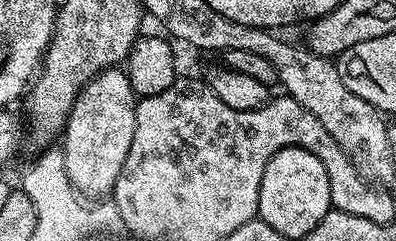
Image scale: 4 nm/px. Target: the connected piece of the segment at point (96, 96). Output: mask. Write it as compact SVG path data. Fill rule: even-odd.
M113 67L111 69L103 69L97 77L91 77L86 83L86 87L81 89L80 94L76 97L74 107L68 116L68 126L64 129L62 134L62 150L66 163L66 175L70 177L70 181L80 193L95 199L104 199L115 190L116 180L120 174L122 163L126 163L126 155L130 151L130 143L134 140L134 123L136 122L136 102L138 100L137 94L132 92L132 84L128 78L127 72L123 68Z

